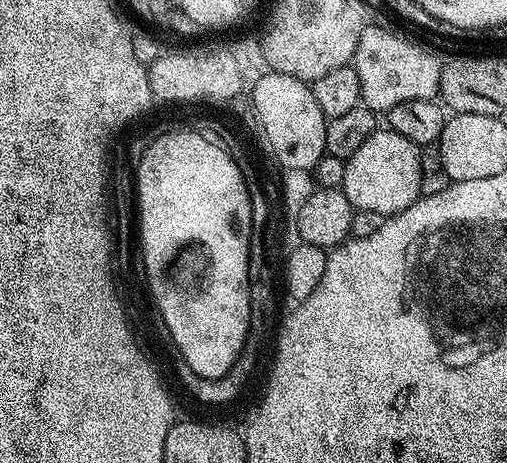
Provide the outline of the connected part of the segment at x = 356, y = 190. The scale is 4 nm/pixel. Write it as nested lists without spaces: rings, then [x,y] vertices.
[[[379,128],[361,147],[355,156],[345,163],[345,175],[341,189],[354,210],[379,212],[386,216],[398,214],[416,202],[420,195],[421,151],[411,140],[399,136],[399,132]]]

